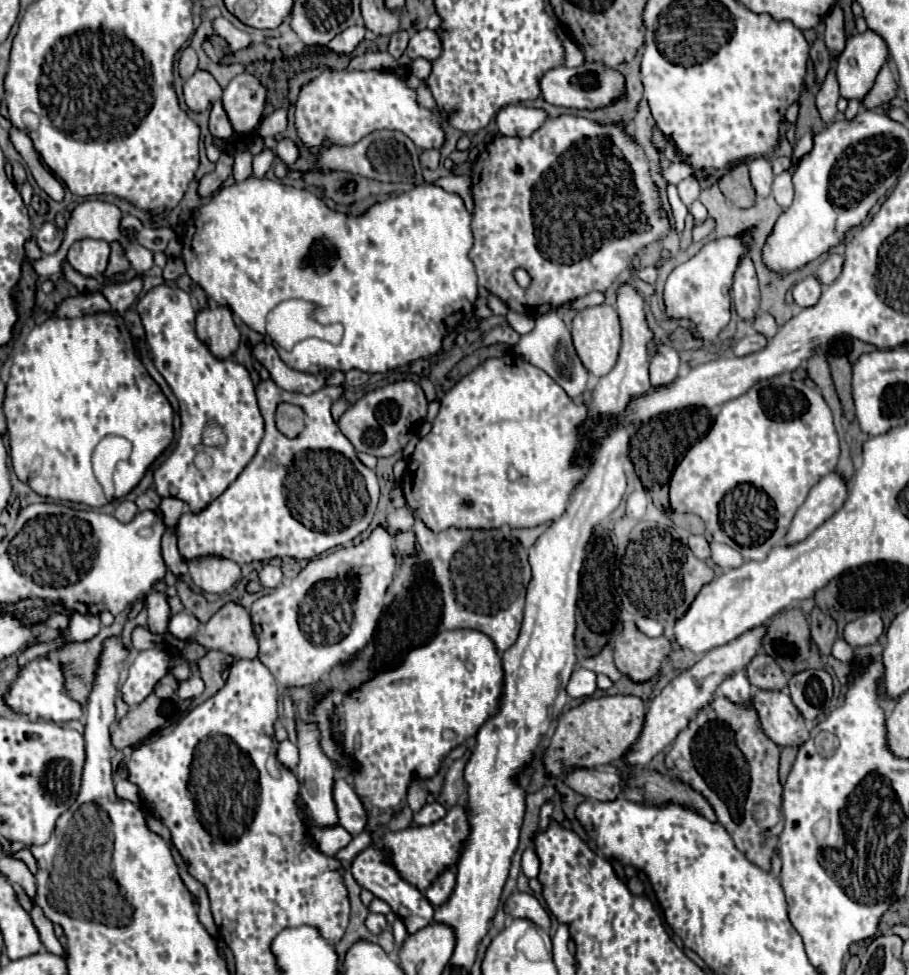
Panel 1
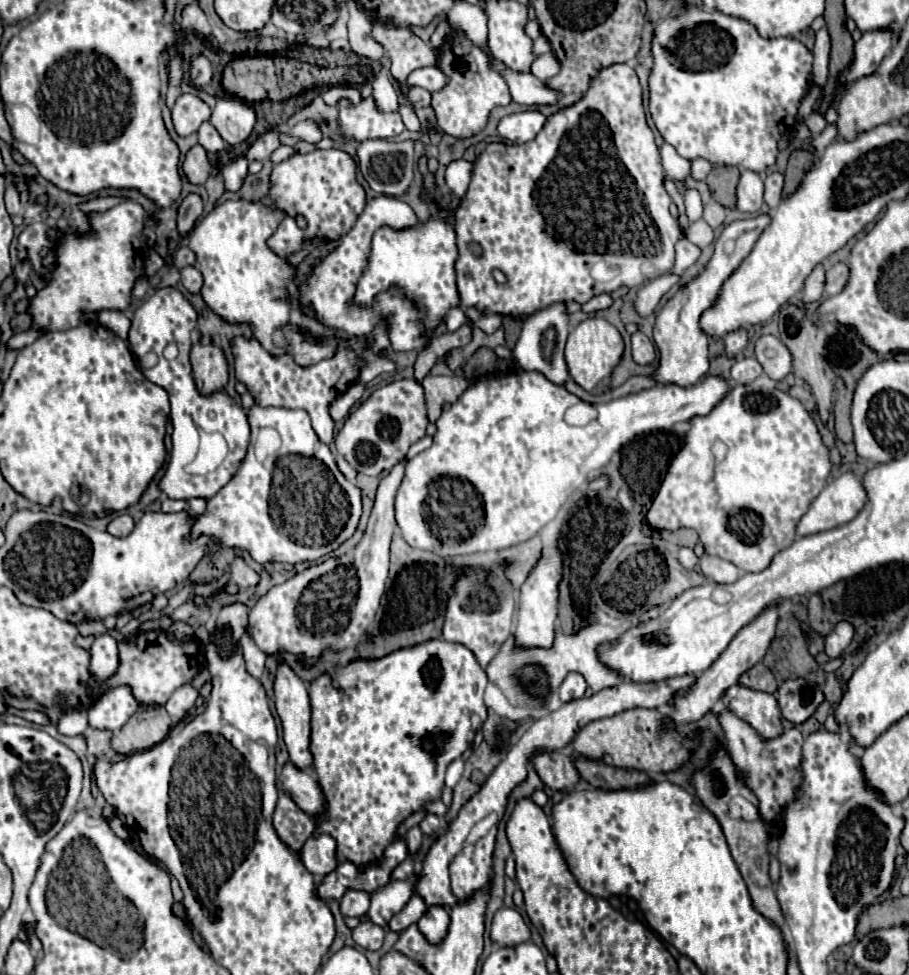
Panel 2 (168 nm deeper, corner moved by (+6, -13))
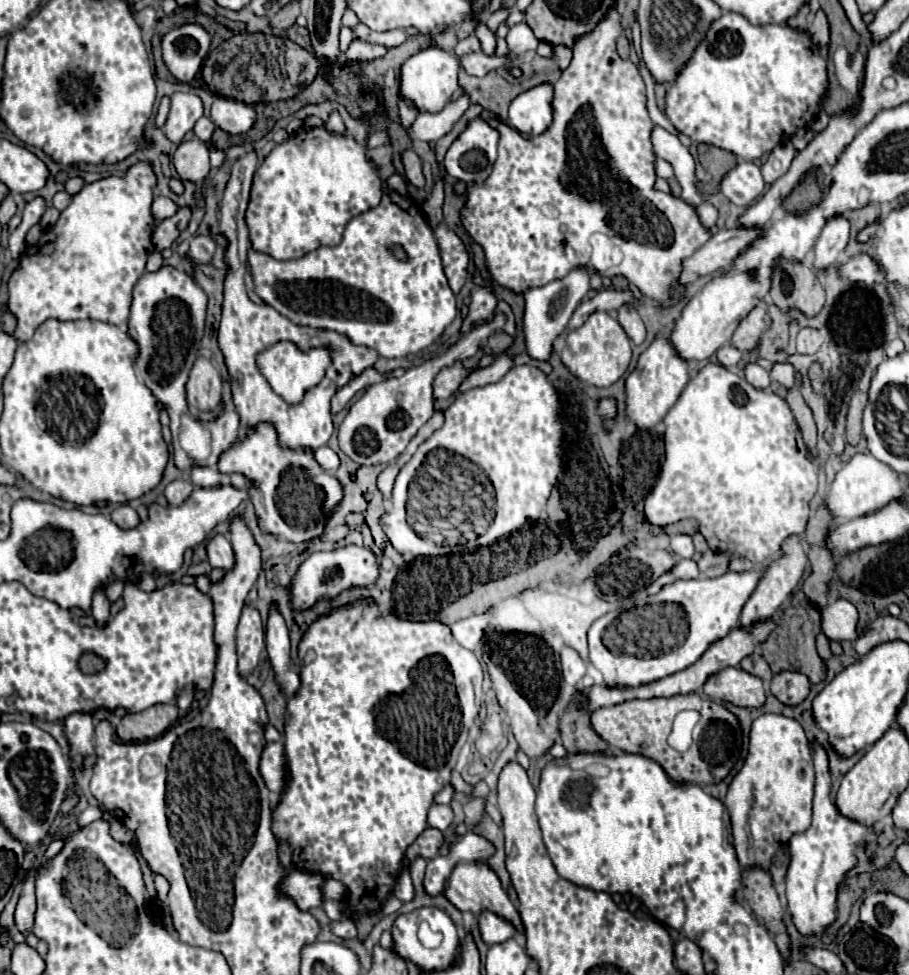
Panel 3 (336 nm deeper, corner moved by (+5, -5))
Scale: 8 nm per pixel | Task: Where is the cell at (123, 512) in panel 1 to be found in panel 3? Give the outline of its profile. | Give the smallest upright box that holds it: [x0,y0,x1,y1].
[112,504,140,530]

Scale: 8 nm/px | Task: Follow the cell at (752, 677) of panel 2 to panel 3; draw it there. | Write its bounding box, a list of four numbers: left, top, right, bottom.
[740,652,772,680]

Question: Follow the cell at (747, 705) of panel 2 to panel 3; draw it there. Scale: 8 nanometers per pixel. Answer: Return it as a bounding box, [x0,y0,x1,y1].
[704,668,766,708]

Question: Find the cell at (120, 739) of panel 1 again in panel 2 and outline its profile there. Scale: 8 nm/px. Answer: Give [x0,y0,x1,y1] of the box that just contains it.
[111,714,171,754]

